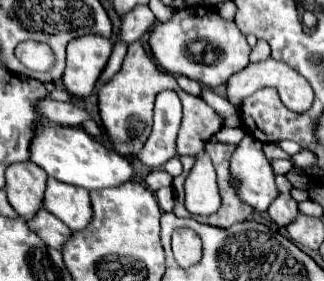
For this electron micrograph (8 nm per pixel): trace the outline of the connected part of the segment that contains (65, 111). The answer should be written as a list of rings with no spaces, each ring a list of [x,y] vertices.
[[[43,97],[37,101],[37,111],[41,117],[65,125],[65,127],[81,127],[85,119],[89,119],[89,113],[81,107],[77,107],[71,101],[55,101],[51,97]]]

